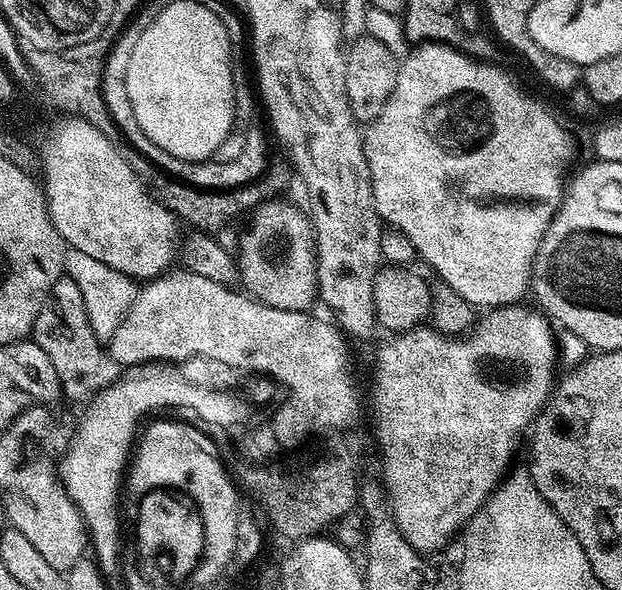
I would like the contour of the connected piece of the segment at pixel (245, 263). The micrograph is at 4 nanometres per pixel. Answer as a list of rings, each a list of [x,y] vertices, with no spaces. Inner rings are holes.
[[[277,198],[274,200],[267,200],[264,204],[259,204],[257,208],[252,209],[250,215],[247,217],[248,220],[248,229],[245,230],[244,233],[240,236],[240,256],[238,252],[238,280],[239,283],[242,285],[244,283],[243,289],[252,297],[253,300],[259,300],[261,304],[269,304],[271,308],[277,308],[278,310],[290,310],[291,312],[306,312],[309,311],[313,306],[312,303],[317,303],[318,300],[318,293],[316,291],[316,238],[312,230],[312,222],[309,216],[309,213],[305,211],[303,207],[300,208],[296,204],[291,204],[290,201],[288,201],[288,198]]]

